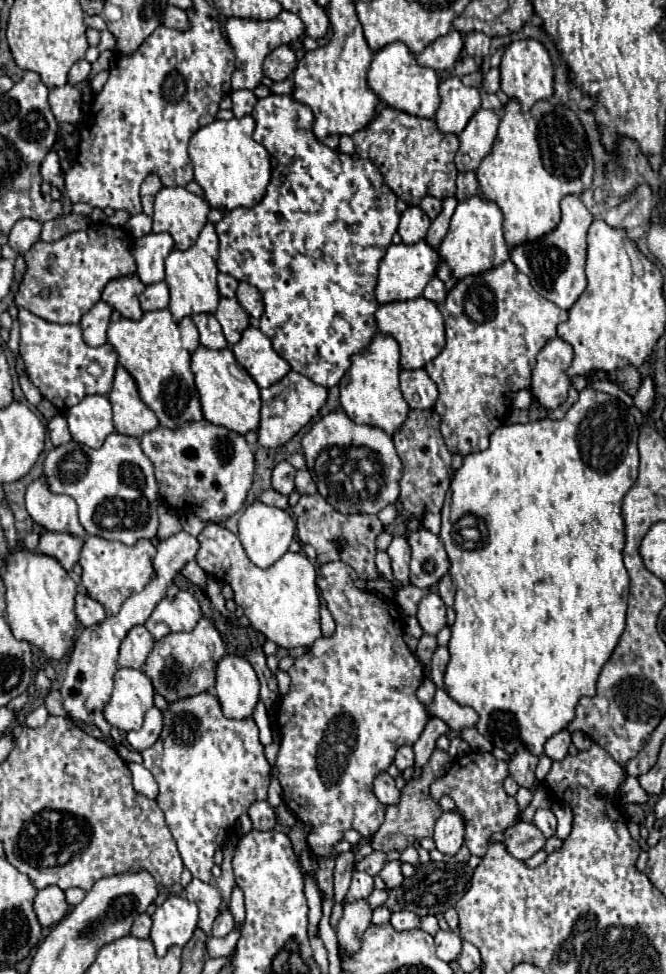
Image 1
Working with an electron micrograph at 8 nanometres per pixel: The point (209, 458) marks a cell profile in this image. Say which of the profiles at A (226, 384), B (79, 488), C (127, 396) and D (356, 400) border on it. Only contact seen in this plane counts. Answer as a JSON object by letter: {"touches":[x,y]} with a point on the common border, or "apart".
{"A":{"touches":[223,426]},"B":{"touches":[153,470]},"C":{"touches":[147,432]},"D":"apart"}

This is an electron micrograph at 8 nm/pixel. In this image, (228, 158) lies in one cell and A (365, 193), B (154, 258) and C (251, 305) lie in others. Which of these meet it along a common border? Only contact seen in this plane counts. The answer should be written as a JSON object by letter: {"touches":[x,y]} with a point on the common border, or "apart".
{"A":{"touches":[260,201]},"B":"apart","C":"apart"}

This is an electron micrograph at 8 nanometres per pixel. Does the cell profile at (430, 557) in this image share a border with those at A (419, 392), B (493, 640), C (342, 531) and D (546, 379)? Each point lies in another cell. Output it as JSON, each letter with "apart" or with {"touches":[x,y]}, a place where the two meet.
{"A":"apart","B":{"touches":[446,553]},"C":"apart","D":"apart"}

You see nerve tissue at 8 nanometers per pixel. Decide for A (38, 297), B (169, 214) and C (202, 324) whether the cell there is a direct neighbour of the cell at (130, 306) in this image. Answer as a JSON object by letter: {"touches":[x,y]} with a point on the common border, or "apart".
{"A":{"touches":[113,280]},"B":"apart","C":"apart"}

